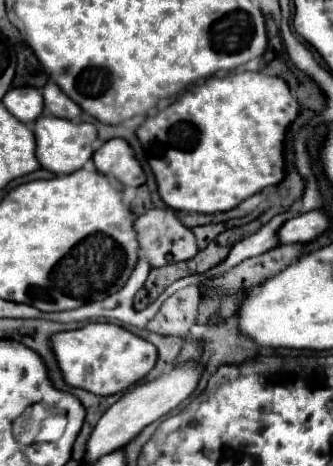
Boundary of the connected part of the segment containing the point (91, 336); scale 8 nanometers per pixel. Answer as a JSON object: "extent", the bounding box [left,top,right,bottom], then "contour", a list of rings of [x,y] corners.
{"extent":[50,323,156,395],"contour":[[[88,323],[82,329],[62,331],[50,337],[60,373],[68,387],[84,389],[94,395],[116,395],[130,385],[142,381],[156,363],[156,347],[142,337],[112,325],[112,323]]]}

